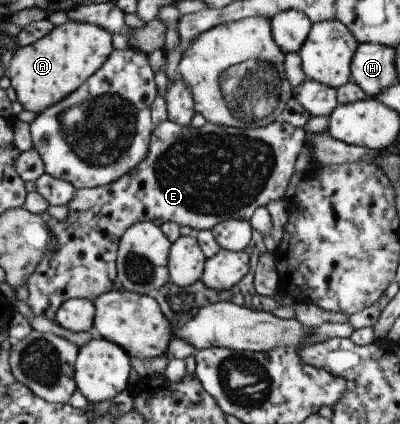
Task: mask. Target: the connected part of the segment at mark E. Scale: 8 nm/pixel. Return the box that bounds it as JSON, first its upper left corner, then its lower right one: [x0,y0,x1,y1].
[27,113,305,320]

